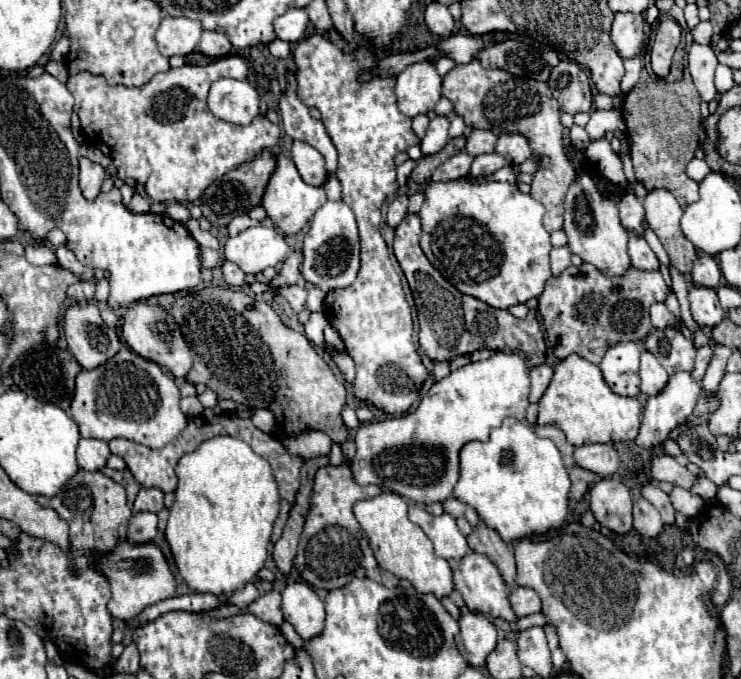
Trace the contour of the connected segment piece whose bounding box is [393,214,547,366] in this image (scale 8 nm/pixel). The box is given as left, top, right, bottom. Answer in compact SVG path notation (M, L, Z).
M407 214L403 222L395 228L395 258L409 282L409 288L415 298L419 312L419 346L431 360L451 362L461 354L471 354L483 346L491 350L509 350L519 352L527 358L527 366L537 366L545 362L545 338L541 326L535 318L535 312L529 312L527 318L515 318L509 310L491 308L489 304L461 294L453 284L449 284L427 260L419 246L421 222L417 214Z

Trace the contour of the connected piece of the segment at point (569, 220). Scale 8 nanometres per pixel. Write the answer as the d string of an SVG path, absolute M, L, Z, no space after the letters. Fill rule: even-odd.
M589 174L579 176L571 186L569 192L565 196L565 226L563 226L567 238L569 238L569 248L573 254L581 256L583 262L591 262L593 266L597 266L599 270L603 270L605 274L625 274L627 266L631 266L629 258L627 258L627 230L621 226L619 222L619 212L617 212L617 204L609 198L605 198L599 190L595 180Z

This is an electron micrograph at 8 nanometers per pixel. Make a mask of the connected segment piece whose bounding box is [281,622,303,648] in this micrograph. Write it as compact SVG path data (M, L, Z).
M283 622L283 626L281 626L281 634L295 646L295 648L299 648L299 646L303 646L303 640L301 640L301 636L293 630L293 626L289 624L289 622Z

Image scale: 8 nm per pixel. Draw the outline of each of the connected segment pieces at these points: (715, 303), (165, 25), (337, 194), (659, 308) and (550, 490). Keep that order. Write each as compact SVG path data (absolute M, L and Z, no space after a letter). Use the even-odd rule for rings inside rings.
M693 286L689 290L689 304L691 304L691 316L699 326L717 326L725 316L719 304L719 296L713 288Z
M163 18L157 30L159 52L167 58L191 54L201 40L201 26L189 18Z
M331 174L327 178L327 182L323 184L323 190L325 190L325 194L327 194L329 200L341 200L341 182L337 180L335 174Z
M657 302L657 304L653 304L651 306L651 324L655 326L655 328L669 328L669 326L673 326L673 314L669 312L669 308L665 306L665 302Z
M505 418L503 424L491 432L489 442L467 442L461 448L461 476L455 484L453 496L469 506L473 506L479 518L499 532L505 542L527 538L533 534L545 534L551 528L561 528L567 522L567 496L569 496L569 476L563 466L557 446L549 438L539 438L529 424L517 418Z

